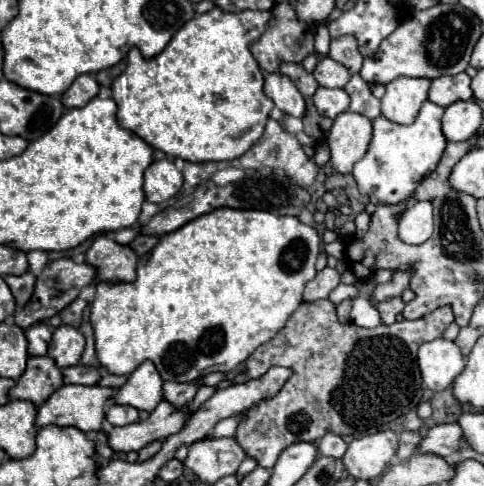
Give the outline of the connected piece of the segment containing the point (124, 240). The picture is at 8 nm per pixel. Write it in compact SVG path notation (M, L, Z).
M137 226L137 228L123 228L123 230L117 230L117 232L111 234L111 238L115 238L115 242L119 242L119 244L131 244L137 234L139 234L139 226Z

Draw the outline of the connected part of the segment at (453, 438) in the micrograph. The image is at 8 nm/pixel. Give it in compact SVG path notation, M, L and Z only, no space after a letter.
M457 422L437 424L437 426L431 426L429 434L421 440L419 452L433 452L437 456L449 458L453 456L453 452L459 452L463 444L465 444L465 436Z

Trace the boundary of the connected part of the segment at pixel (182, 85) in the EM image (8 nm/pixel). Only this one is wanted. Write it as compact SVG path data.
M213 8L189 20L171 38L169 46L165 46L161 54L145 58L139 48L131 48L127 54L127 68L125 60L121 60L119 64L97 72L95 78L101 86L111 86L113 100L119 106L119 124L135 132L151 148L161 150L171 158L183 158L187 162L235 160L237 156L243 156L261 138L265 122L273 110L273 100L269 100L263 92L263 72L257 60L253 60L253 54L249 52L249 44L263 34L265 24L269 20L271 10L223 12L221 8Z

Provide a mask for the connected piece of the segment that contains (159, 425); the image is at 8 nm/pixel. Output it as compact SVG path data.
M161 400L157 408L143 422L133 422L121 428L111 428L109 446L117 452L139 452L145 444L153 440L165 440L171 434L181 432L189 418L189 412L177 412L173 404Z

